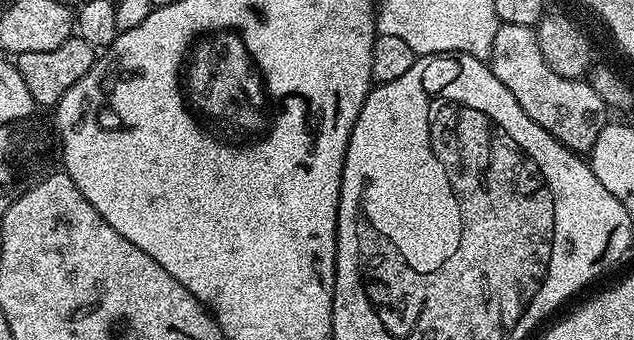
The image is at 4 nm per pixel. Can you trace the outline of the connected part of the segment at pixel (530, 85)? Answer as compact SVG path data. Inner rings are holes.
M500 23L493 38L489 63L501 86L521 102L521 110L525 110L537 126L549 130L549 134L571 152L590 153L593 142L597 142L597 134L601 134L604 124L608 123L609 109L597 98L597 90L593 90L586 79L561 78L544 64L534 27Z

